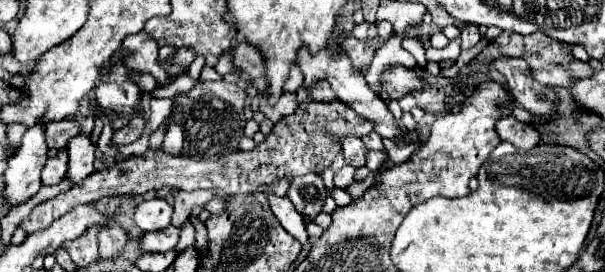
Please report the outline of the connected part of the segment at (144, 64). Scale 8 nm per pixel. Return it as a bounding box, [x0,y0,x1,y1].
[122,34,172,85]

